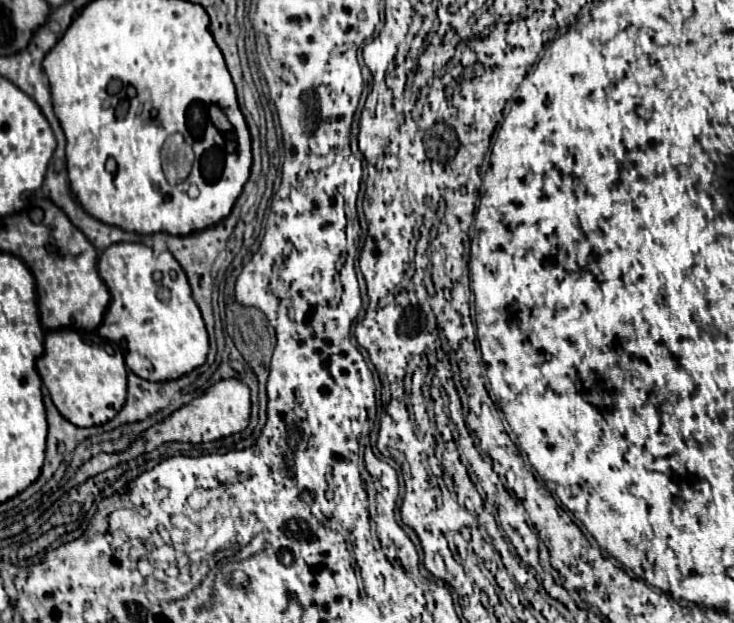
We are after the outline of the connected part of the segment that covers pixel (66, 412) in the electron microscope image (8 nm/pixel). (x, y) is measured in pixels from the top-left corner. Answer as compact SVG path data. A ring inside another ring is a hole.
M75 329L47 331L43 355L35 367L55 407L77 427L101 425L117 415L127 397L127 369L121 351L109 353L109 345L97 335L81 335Z

